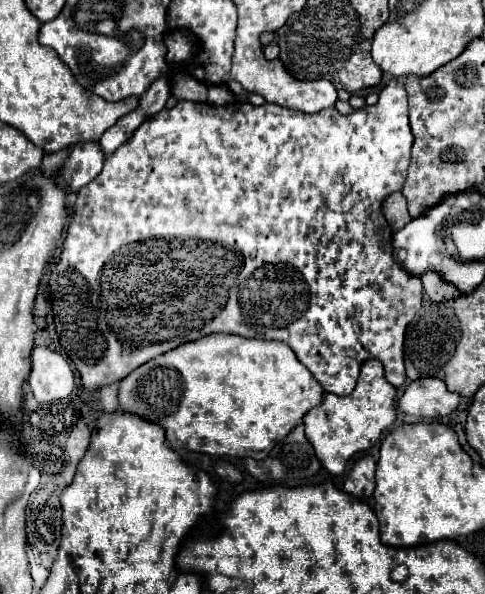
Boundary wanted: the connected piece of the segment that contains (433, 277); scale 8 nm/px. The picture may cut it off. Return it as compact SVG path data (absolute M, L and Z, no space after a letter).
M434 271L424 273L420 279L422 279L422 285L424 285L424 291L428 293L428 297L430 297L432 301L448 301L448 299L456 299L456 297L460 295L460 291L458 291L454 285L446 283L446 281L444 281L438 273L434 273Z

